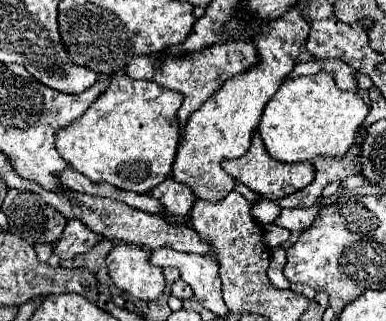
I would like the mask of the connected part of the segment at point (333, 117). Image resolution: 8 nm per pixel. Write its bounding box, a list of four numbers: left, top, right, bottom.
[259,73,369,163]

